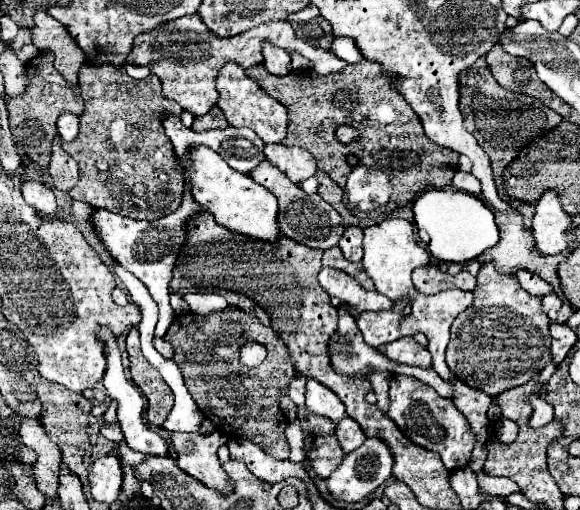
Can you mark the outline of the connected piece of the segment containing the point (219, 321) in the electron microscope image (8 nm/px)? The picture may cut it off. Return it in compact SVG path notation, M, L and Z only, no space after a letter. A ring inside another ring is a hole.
M226 308L220 312L206 314L206 316L198 316L192 312L184 314L184 316L182 314L176 316L174 322L170 324L164 340L168 340L174 348L172 360L180 366L188 392L192 394L194 402L200 406L202 414L216 426L216 430L224 432L224 436L240 436L244 440L250 440L276 460L288 460L290 446L284 436L284 430L288 426L288 418L280 408L278 394L284 392L288 386L288 380L292 380L294 366L290 362L288 346L284 344L284 340L280 340L280 336L272 328L264 326L256 316L252 316L248 312ZM248 342L258 342L268 348L266 360L256 368L248 368L240 362L240 348Z

